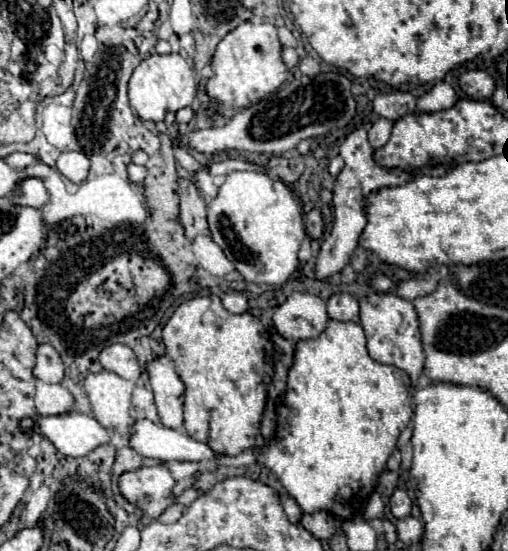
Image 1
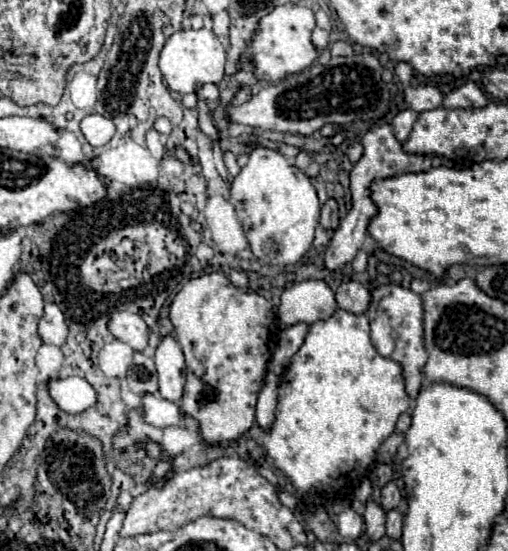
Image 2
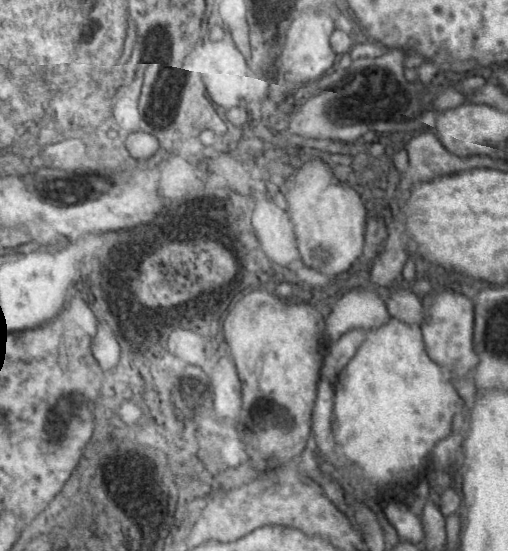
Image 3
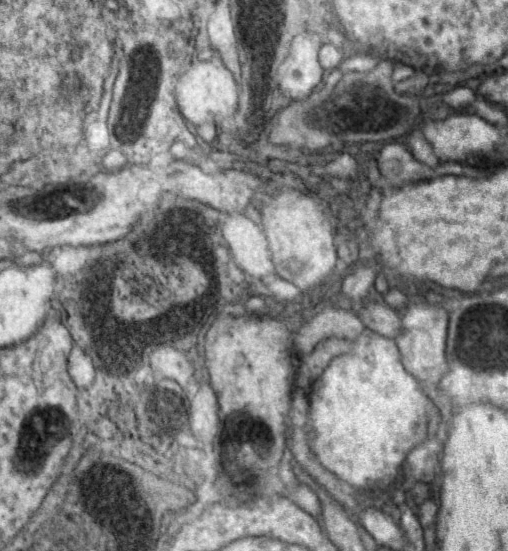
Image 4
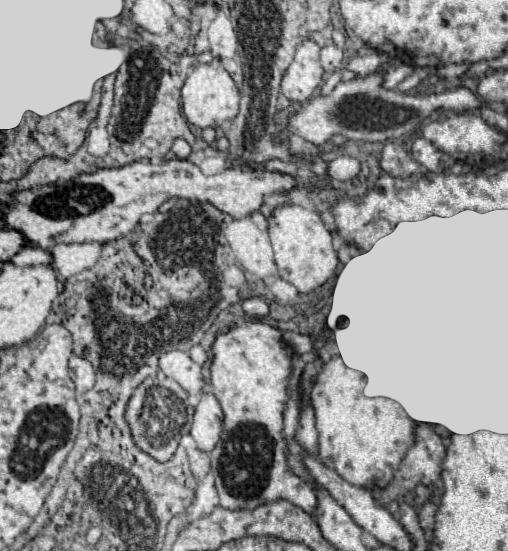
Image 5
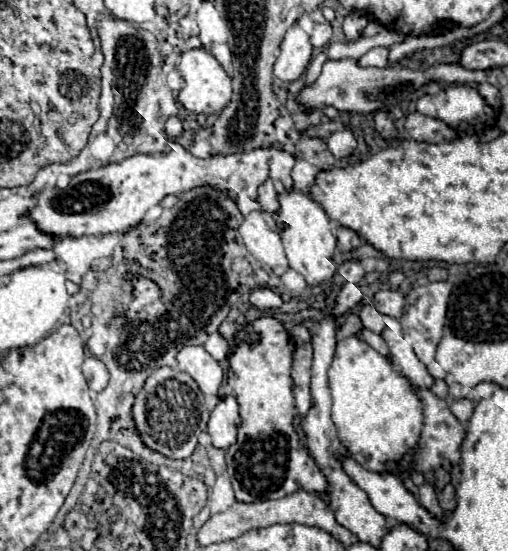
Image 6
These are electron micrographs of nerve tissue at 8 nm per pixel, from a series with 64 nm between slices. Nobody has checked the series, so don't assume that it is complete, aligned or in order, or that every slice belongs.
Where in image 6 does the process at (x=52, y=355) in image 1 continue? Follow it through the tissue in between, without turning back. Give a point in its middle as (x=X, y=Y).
(x=96, y=374)

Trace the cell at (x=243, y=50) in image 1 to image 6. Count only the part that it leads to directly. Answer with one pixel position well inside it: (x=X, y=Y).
(x=297, y=49)

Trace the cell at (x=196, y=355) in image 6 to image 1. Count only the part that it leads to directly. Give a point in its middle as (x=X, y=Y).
(x=117, y=359)

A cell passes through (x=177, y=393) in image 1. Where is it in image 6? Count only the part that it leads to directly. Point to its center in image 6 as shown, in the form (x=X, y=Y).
(x=225, y=423)

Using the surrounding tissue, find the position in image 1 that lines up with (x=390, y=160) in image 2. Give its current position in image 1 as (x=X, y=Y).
(x=370, y=171)

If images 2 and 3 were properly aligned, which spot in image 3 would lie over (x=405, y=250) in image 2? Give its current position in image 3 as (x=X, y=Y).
(x=453, y=254)

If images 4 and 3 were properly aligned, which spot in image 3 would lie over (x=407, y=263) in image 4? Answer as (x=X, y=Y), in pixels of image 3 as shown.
(x=435, y=254)

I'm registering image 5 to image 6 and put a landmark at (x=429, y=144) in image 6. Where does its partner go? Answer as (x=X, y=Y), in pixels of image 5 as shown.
(x=437, y=172)

